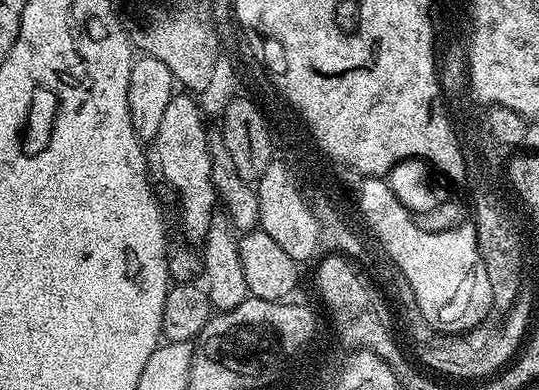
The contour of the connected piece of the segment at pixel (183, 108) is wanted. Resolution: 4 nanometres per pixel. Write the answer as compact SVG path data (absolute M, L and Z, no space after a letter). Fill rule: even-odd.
M175 93L170 96L168 105L164 109L164 117L160 120L158 136L152 140L152 147L158 150L158 167L162 170L161 178L171 183L178 194L177 206L182 207L182 231L187 235L189 242L194 245L201 244L206 238L210 228L211 219L215 218L214 205L219 202L212 183L212 161L209 155L208 126L202 120L202 111L193 94Z

